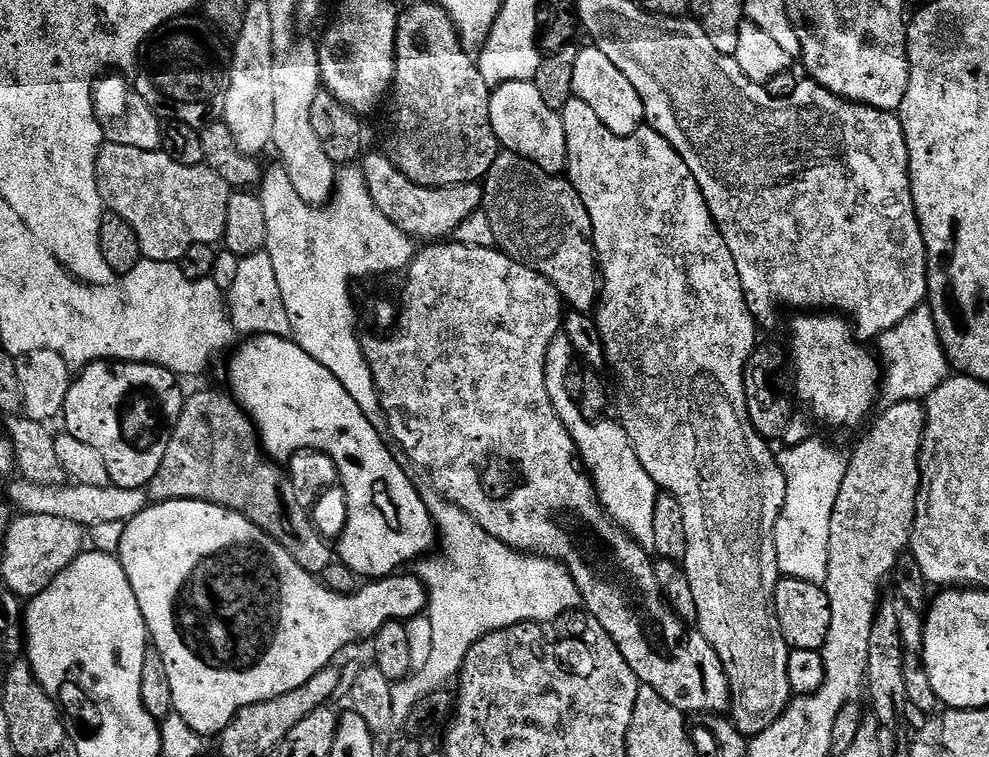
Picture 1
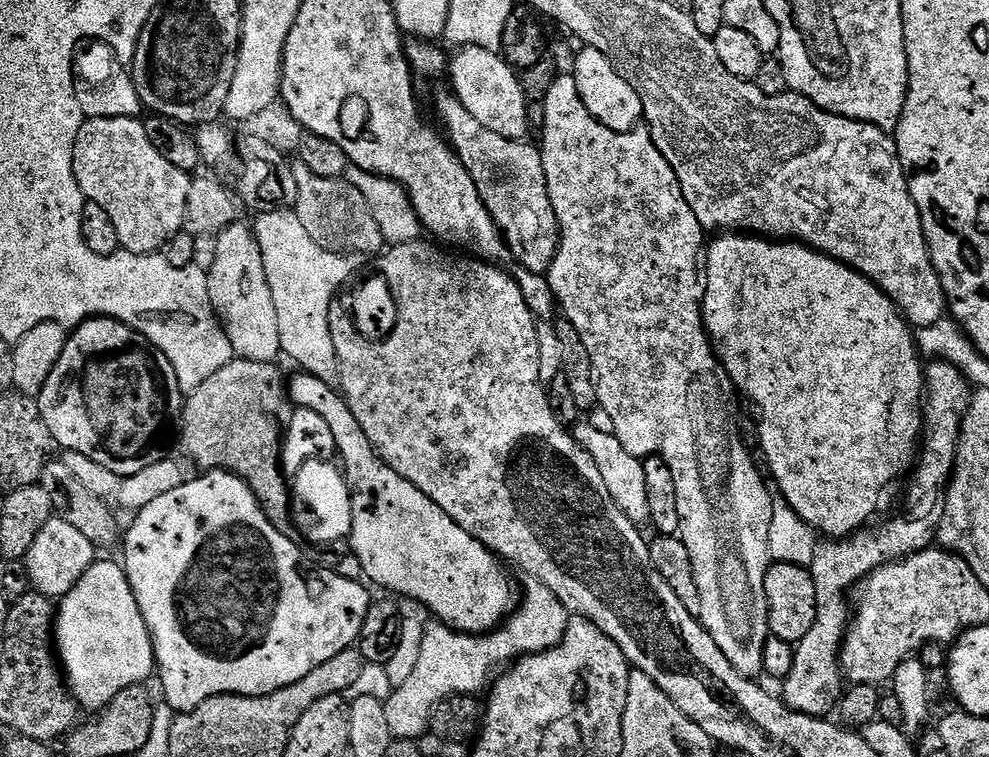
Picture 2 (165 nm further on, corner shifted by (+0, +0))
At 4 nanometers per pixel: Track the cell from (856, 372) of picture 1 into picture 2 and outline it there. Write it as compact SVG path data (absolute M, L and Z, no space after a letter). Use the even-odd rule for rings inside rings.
M720 234L717 237L706 248L706 283L702 305L704 329L737 393L741 397L749 396L760 407L760 416L764 419L760 424L760 448L772 471L775 491L779 495L781 492L784 495L781 496L783 503L791 506L794 514L798 514L798 518L815 528L821 537L852 536L877 519L876 511L883 506L884 500L891 498L896 483L913 471L918 460L924 427L922 405L926 399L926 368L922 363L920 349L916 347L913 329L904 315L896 309L896 303L873 280L867 280L860 272L847 268L842 262L826 254L815 252L806 244L777 242L751 234Z

